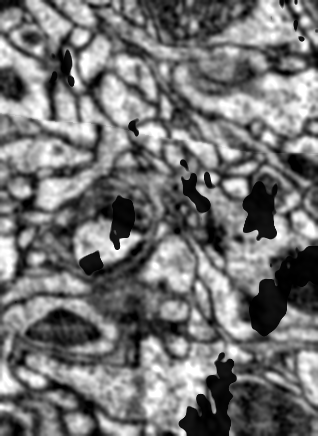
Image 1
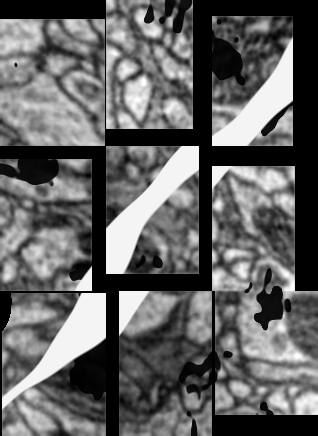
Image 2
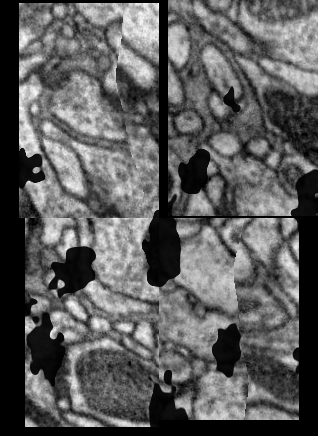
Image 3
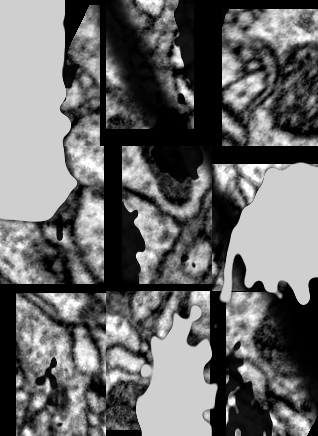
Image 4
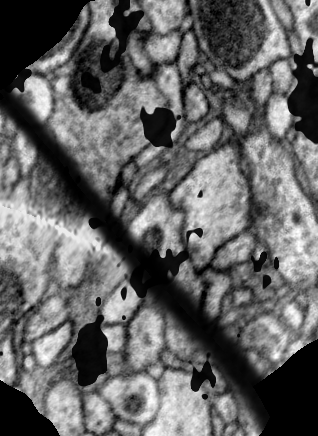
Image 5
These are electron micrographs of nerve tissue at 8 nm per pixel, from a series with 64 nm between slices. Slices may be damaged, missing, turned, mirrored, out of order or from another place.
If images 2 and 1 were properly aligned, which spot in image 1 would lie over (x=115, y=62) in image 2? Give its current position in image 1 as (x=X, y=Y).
(x=67, y=37)

